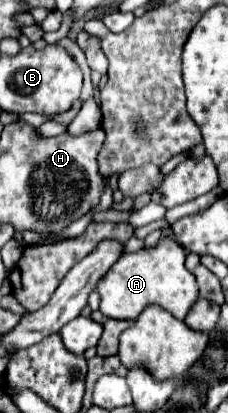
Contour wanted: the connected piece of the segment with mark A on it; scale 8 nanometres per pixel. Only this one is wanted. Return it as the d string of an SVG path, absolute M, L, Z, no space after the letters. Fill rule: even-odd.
M169 237L161 239L155 249L141 249L137 253L123 255L99 281L97 291L101 295L99 311L105 317L129 321L135 321L147 305L159 305L165 311L173 313L173 317L183 321L199 297L197 281L193 273L185 267L185 249Z

